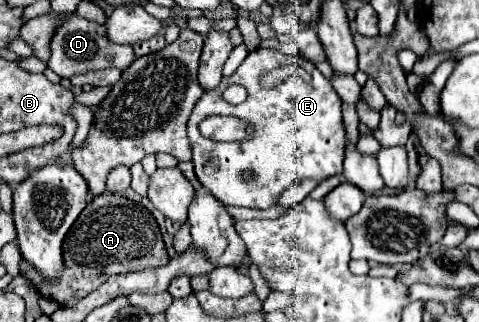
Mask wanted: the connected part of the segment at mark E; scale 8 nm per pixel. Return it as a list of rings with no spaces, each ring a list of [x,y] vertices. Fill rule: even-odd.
[[[256,49],[240,63],[234,75],[224,77],[218,89],[204,93],[194,105],[188,119],[188,139],[192,147],[192,163],[198,181],[224,205],[268,209],[276,205],[280,193],[302,179],[328,179],[342,173],[344,161],[344,125],[342,125],[342,101],[332,83],[308,61],[284,55],[276,49]],[[298,63],[312,75],[312,85],[306,85],[302,77],[288,77],[274,89],[262,87],[262,75],[278,67]],[[230,85],[242,85],[248,97],[240,105],[224,101],[222,93]],[[210,115],[234,115],[254,125],[254,135],[242,143],[218,143],[202,137],[198,123]],[[242,171],[254,171],[254,179],[242,179]]]

